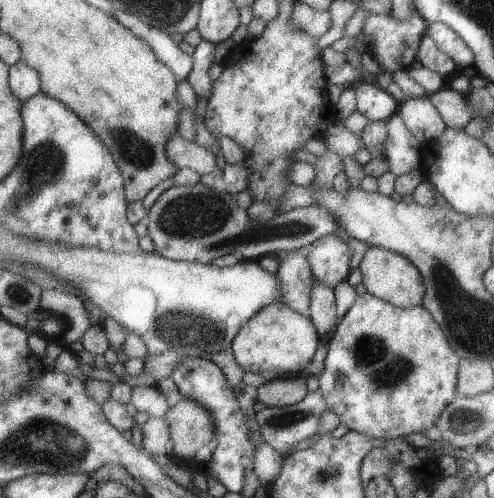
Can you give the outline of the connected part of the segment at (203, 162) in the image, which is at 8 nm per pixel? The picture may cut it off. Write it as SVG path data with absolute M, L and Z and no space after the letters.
M176 134L170 138L166 146L168 159L178 168L187 167L202 175L222 177L223 172L216 164L217 155L204 146L191 142Z

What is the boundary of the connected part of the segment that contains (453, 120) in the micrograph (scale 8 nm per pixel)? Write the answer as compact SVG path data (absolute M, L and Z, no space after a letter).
M442 88L428 98L442 116L446 127L464 129L466 124L473 120L466 94L460 94L450 88Z

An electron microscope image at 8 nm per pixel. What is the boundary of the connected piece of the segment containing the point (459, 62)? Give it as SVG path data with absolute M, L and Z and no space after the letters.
M430 23L427 35L436 42L440 50L446 52L457 66L462 68L473 67L475 55L453 29L443 23Z

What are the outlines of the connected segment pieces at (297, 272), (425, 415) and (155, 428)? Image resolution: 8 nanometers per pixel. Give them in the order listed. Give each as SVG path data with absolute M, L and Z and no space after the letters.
M306 248L288 253L280 260L277 280L281 285L281 294L287 306L295 312L309 317L311 306L311 291L315 279L306 259Z
M366 293L362 296L357 296L354 306L339 320L337 330L329 340L325 357L325 370L318 376L320 380L319 390L328 410L336 414L340 418L341 423L346 425L350 431L381 440L403 438L412 434L412 432L422 433L423 430L435 426L442 410L452 402L457 394L457 373L460 360L458 354L450 347L444 332L442 332L436 320L433 320L430 312L426 311L425 307L417 305L409 308L399 308L372 294Z
M150 417L141 426L144 438L142 440L143 449L155 456L167 456L171 458L173 453L173 441L169 424L164 417Z

